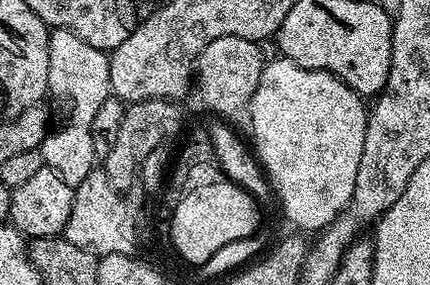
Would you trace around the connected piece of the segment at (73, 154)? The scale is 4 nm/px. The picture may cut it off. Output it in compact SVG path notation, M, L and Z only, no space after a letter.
M62 28L49 33L49 91L50 97L57 99L59 107L65 111L70 124L62 128L54 127L46 136L39 149L44 167L51 169L67 186L73 189L95 171L98 163L95 149L91 147L91 130L89 124L95 119L99 106L110 99L109 56L100 52L95 46L87 46L83 38L71 34Z

